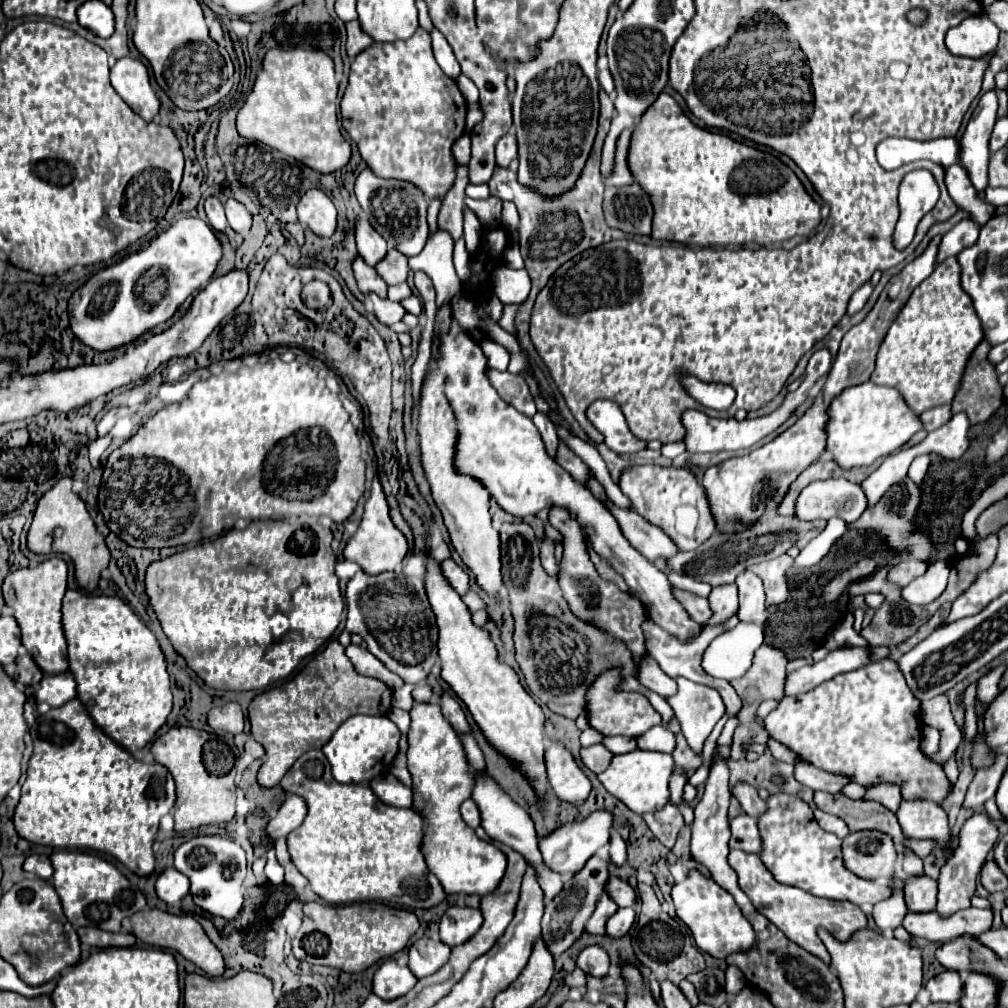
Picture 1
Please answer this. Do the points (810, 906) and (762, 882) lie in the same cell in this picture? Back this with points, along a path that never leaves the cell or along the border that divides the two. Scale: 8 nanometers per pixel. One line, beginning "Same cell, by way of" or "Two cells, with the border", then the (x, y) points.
Same cell, by way of (783, 894)

